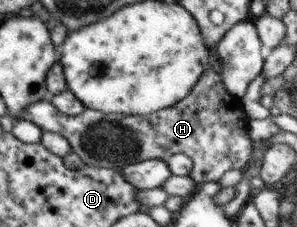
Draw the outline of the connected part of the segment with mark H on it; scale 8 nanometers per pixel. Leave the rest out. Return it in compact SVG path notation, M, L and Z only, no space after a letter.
M214 68L207 70L195 84L195 88L175 106L158 110L150 115L117 115L84 108L77 116L61 114L48 99L30 104L30 107L20 117L36 124L43 131L51 131L65 137L71 145L72 151L82 158L89 166L99 168L125 168L130 164L149 159L164 160L166 163L173 154L182 152L191 158L194 164L192 178L196 184L218 182L229 170L245 170L251 162L251 154L255 152L249 132L249 118L243 110L242 99L234 97L224 86L221 75Z

